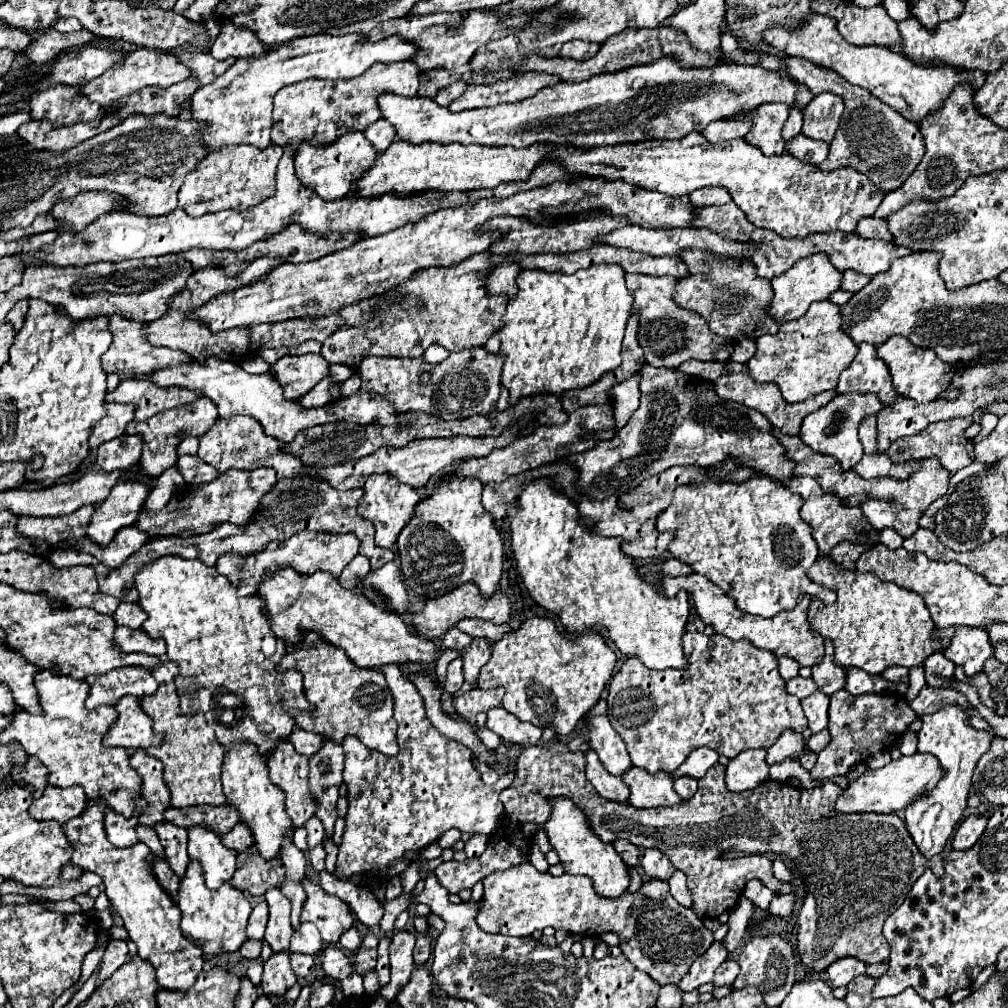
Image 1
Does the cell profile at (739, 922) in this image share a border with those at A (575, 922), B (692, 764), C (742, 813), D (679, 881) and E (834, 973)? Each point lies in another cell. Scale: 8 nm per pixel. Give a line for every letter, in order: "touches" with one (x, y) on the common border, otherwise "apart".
A: touches (726, 932)
B: apart
C: touches (736, 902)
D: apart
E: apart

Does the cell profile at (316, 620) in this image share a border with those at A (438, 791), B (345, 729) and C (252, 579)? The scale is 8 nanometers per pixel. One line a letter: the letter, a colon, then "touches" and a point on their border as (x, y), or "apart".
A: touches (389, 664)
B: touches (338, 648)
C: touches (296, 572)

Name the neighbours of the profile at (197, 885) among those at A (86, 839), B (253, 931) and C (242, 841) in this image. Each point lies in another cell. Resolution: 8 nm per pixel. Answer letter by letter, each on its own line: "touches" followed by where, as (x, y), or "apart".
A: touches (185, 936)
B: touches (247, 923)
C: apart

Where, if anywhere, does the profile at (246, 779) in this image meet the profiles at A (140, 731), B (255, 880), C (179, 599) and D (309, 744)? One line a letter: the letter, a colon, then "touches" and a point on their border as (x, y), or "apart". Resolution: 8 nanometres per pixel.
A: apart
B: touches (265, 858)
C: touches (244, 743)
D: apart

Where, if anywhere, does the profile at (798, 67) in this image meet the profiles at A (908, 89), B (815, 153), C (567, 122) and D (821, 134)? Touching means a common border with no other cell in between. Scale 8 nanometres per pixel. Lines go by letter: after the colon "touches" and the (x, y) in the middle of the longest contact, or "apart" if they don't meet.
A: touches (855, 85)
B: touches (827, 155)
C: touches (803, 84)
D: touches (835, 94)

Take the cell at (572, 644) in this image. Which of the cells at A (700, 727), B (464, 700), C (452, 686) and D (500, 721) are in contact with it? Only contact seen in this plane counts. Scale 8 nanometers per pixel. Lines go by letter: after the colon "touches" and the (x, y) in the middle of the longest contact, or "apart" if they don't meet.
A: touches (611, 677)
B: touches (494, 687)
C: apart
D: touches (521, 720)

